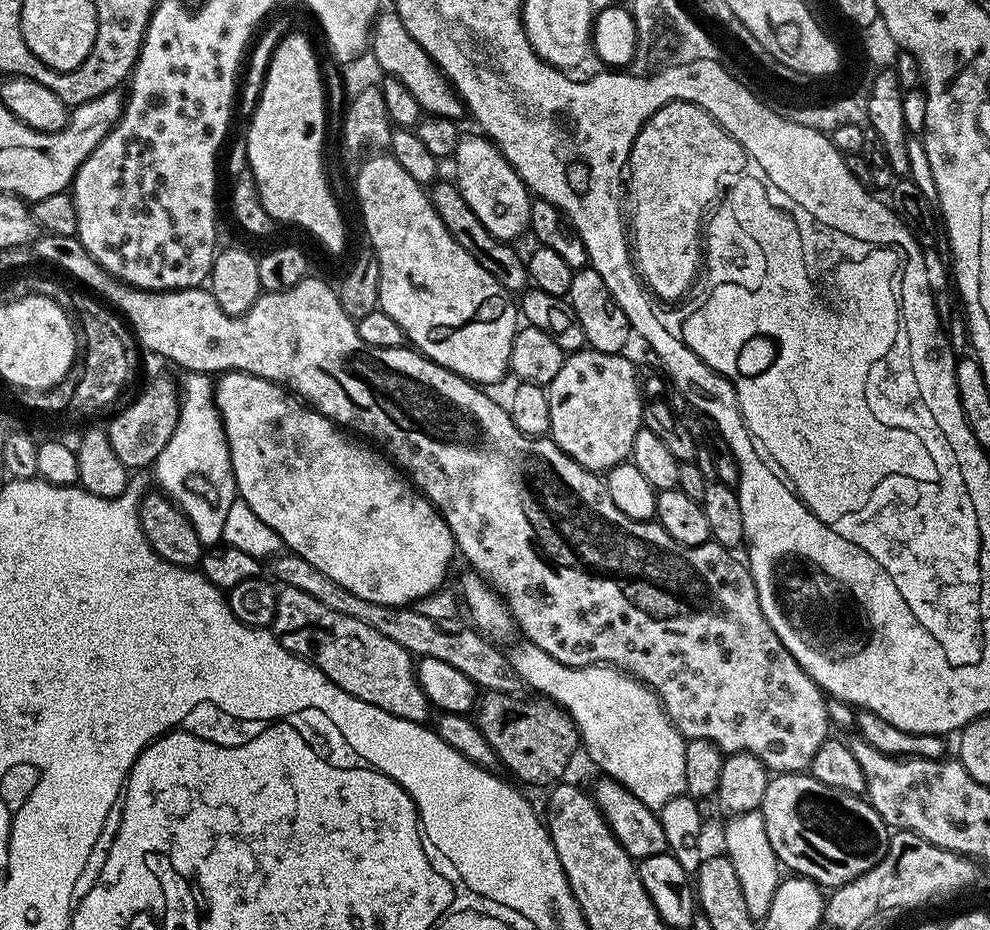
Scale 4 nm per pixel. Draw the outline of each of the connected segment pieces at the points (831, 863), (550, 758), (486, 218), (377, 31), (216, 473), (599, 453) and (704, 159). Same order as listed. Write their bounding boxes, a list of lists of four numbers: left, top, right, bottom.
[[758,772,890,890],[474,692,582,785],[452,133,533,242],[370,10,465,122],[154,372,238,546],[546,348,644,474],[626,100,746,299]]

